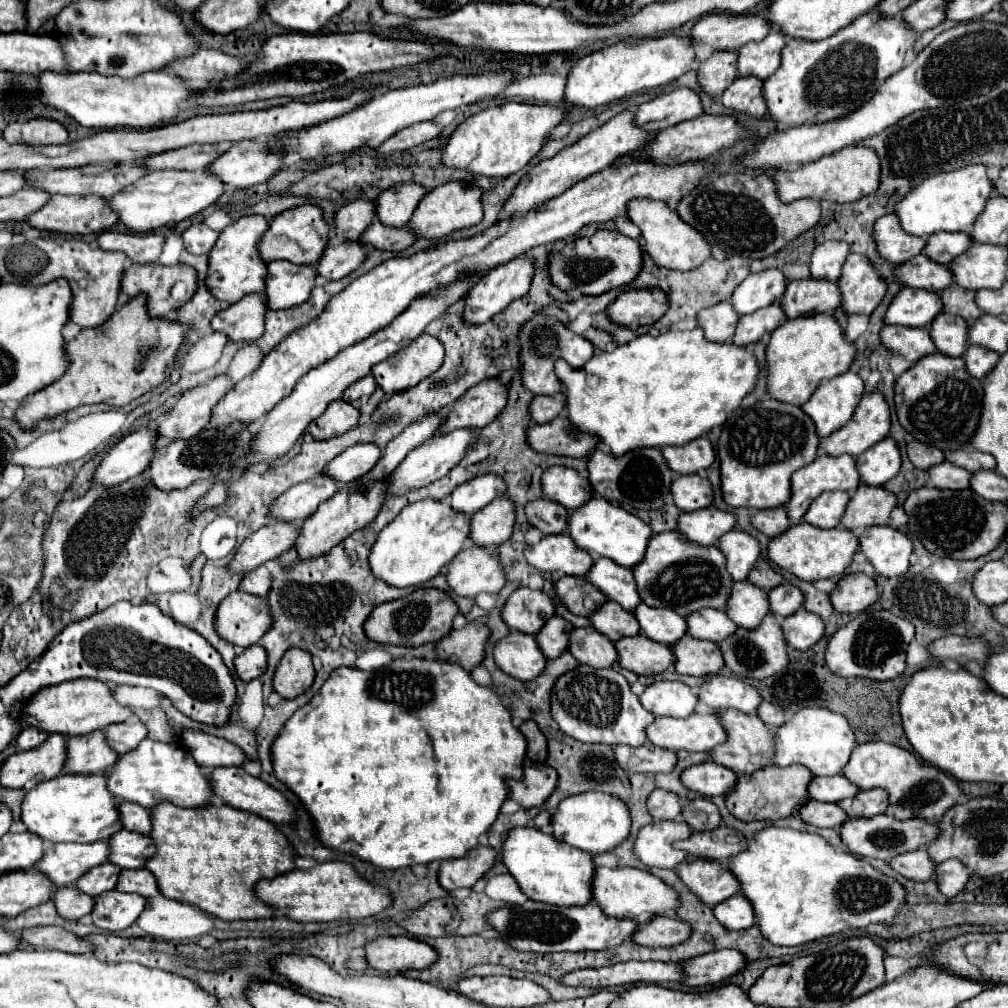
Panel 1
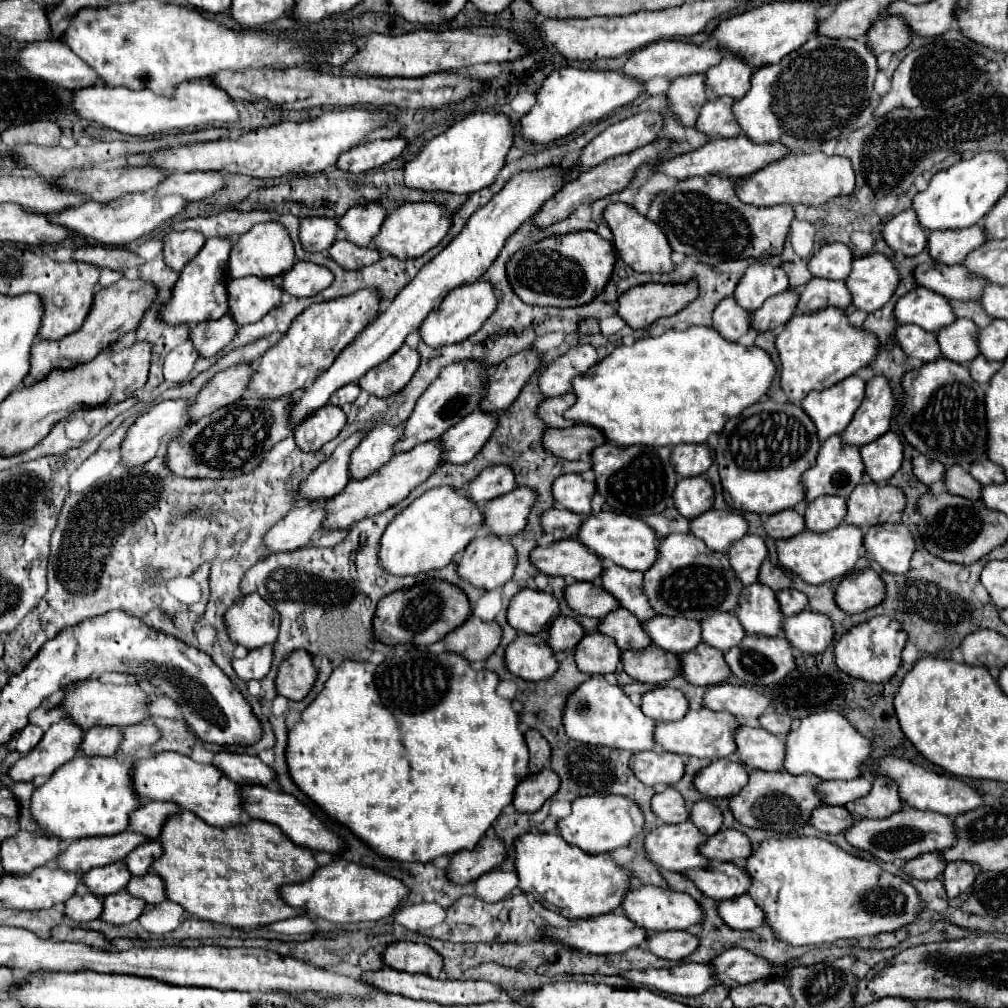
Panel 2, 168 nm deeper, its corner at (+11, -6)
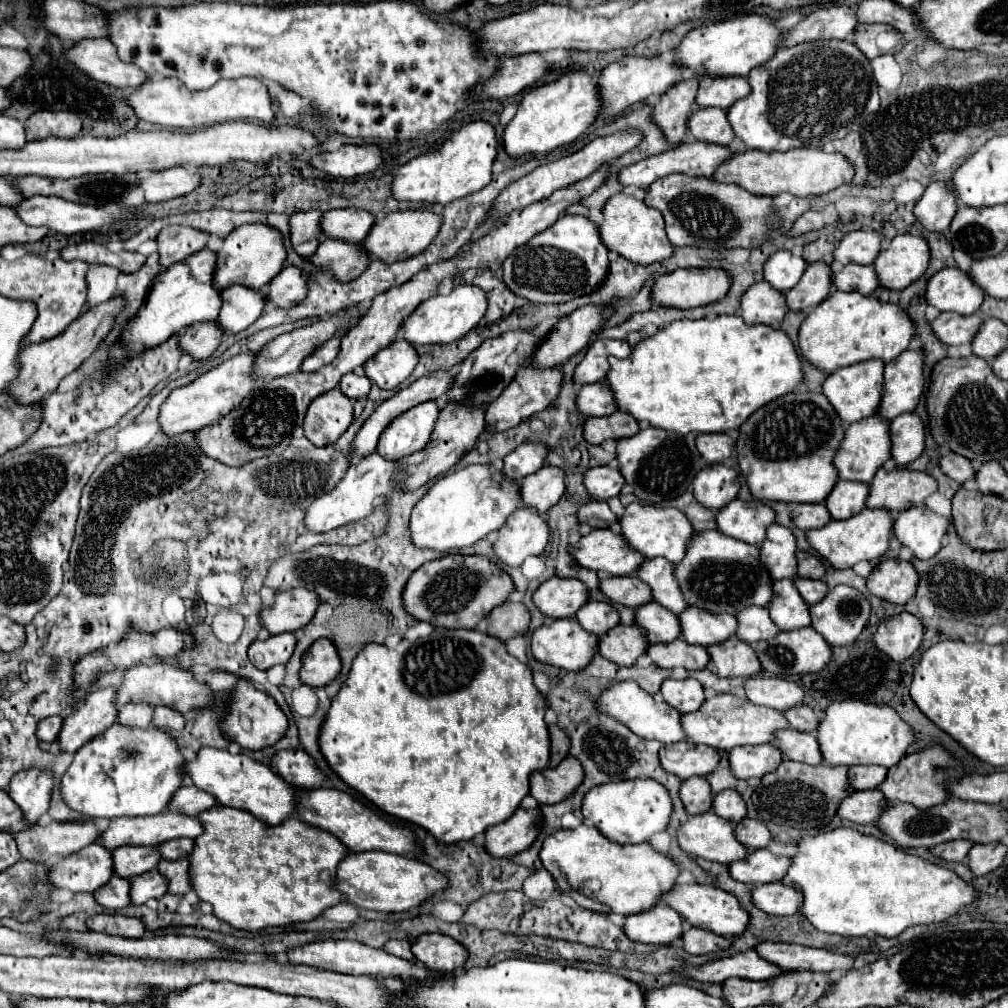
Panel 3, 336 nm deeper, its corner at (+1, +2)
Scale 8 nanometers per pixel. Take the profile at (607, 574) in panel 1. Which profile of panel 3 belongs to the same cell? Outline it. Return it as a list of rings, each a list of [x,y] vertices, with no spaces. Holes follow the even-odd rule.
[[[664,557],[646,559],[638,569],[638,577],[652,587],[654,601],[658,601],[662,607],[676,615],[688,607],[682,591],[678,589],[678,581],[674,581],[674,563],[666,561]]]

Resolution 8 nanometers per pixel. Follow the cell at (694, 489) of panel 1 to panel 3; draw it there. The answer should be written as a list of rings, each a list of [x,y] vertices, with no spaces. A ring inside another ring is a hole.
[[[710,465],[694,479],[694,495],[708,509],[722,509],[740,491],[738,473],[726,465]]]

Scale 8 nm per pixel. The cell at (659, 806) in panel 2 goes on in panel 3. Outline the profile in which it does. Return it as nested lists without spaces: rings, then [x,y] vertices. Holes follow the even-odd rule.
[[[690,777],[680,787],[680,799],[690,815],[700,815],[712,809],[712,789],[704,777]]]

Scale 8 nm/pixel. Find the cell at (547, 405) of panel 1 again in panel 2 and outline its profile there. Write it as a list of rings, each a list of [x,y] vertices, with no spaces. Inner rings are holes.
[[[566,393],[560,397],[548,397],[538,405],[538,417],[548,425],[548,427],[572,427],[574,423],[564,417],[564,411],[572,407],[576,401],[574,393]]]

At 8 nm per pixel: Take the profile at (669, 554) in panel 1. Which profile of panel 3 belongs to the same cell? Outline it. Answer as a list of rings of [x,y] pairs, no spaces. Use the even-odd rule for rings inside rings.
[[[720,531],[694,535],[684,561],[676,565],[676,577],[686,601],[712,613],[738,615],[750,605],[768,607],[772,599],[772,577],[760,561],[760,547],[726,537]]]

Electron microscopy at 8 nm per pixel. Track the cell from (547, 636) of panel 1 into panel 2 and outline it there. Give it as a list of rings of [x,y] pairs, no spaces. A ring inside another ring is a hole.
[[[560,615],[546,631],[546,641],[554,653],[560,653],[566,649],[574,649],[576,643],[582,639],[582,635],[584,635],[582,627],[572,617]]]

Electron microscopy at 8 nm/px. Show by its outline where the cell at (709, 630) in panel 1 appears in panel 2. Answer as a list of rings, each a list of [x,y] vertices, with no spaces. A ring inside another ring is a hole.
[[[716,613],[700,623],[702,623],[702,641],[720,651],[728,651],[730,647],[738,645],[746,635],[734,613]]]

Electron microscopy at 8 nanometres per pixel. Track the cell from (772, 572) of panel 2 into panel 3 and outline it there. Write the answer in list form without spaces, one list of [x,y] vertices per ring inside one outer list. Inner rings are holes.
[[[798,553],[798,577],[808,579],[824,579],[824,563],[820,557],[810,553]]]

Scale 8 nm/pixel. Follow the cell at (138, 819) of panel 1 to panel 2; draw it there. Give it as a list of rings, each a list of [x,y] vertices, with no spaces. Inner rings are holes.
[[[144,801],[134,813],[130,815],[130,831],[146,835],[150,839],[158,839],[160,827],[164,819],[172,813],[178,813],[180,807],[176,803],[162,803],[162,801]]]

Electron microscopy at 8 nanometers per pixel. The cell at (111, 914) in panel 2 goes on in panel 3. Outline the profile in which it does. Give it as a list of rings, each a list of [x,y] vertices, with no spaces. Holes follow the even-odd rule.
[[[156,869],[142,873],[138,877],[132,877],[130,885],[132,885],[132,889],[130,889],[132,905],[144,905],[146,899],[150,899],[150,897],[160,899],[168,893],[166,891],[166,879]]]

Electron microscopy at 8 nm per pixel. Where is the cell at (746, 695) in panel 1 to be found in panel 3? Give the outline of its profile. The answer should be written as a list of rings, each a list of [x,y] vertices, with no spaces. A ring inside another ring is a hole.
[[[756,675],[746,681],[746,697],[754,705],[764,705],[764,707],[772,707],[778,711],[786,711],[802,703],[804,689],[798,683],[788,681],[788,679]]]

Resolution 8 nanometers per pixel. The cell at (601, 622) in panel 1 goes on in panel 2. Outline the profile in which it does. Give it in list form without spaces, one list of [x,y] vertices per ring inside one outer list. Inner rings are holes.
[[[620,607],[600,619],[598,631],[612,637],[622,651],[644,649],[650,645],[650,637],[642,631],[640,621],[632,613]]]

